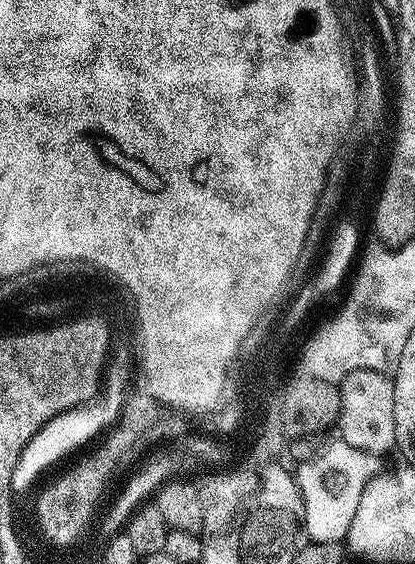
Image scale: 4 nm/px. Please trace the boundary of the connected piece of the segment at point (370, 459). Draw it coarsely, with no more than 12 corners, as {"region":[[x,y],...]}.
{"region":[[331,447],[301,472],[304,535],[347,540],[377,456]]}

